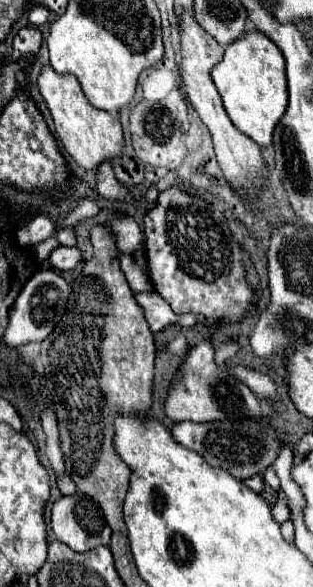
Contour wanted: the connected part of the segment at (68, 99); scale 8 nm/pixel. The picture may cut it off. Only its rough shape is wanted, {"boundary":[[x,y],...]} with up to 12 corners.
{"boundary":[[51,65],[37,85],[63,147],[83,169],[123,149],[121,123]]}

